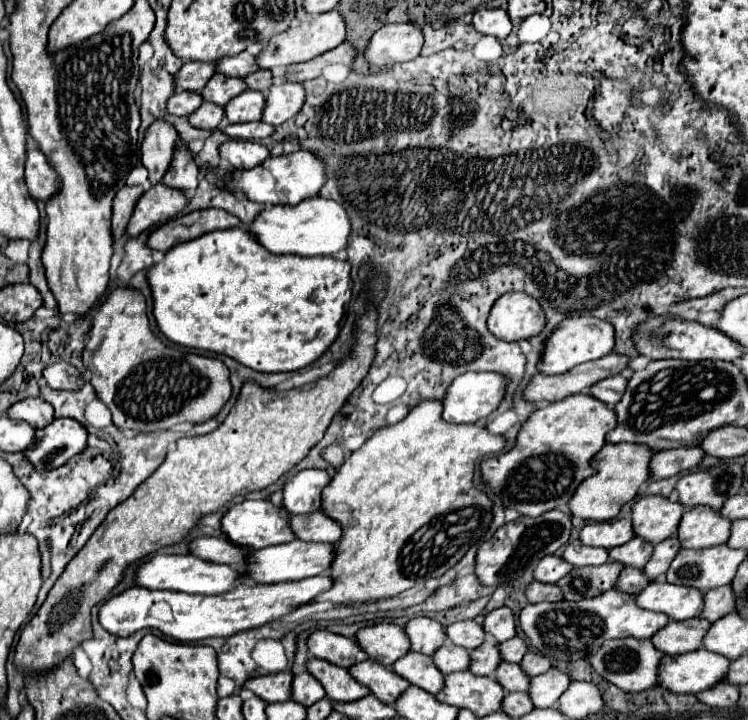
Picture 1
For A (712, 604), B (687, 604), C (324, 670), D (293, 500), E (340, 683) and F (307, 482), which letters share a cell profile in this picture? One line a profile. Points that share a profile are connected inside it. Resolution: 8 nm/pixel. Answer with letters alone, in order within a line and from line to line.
A
B
C E
D F

